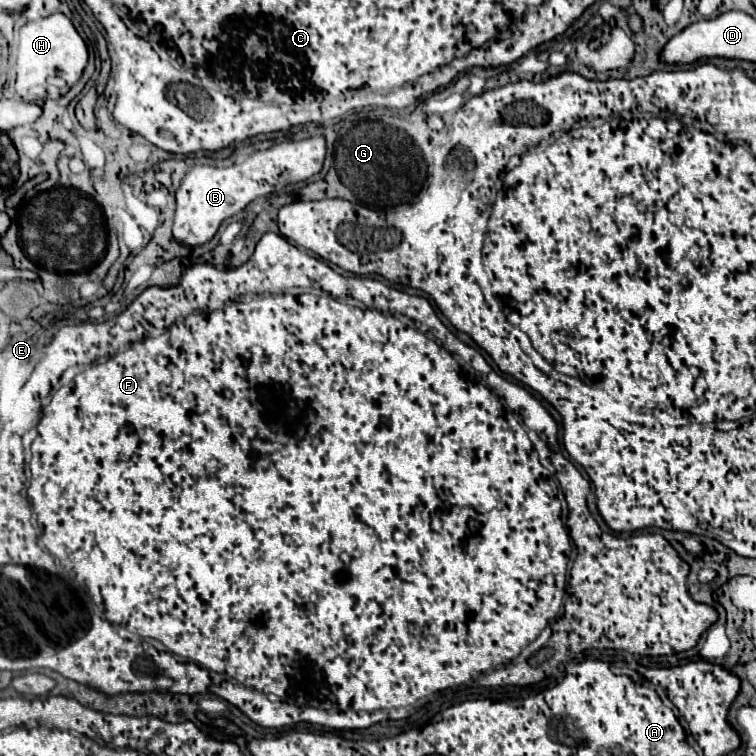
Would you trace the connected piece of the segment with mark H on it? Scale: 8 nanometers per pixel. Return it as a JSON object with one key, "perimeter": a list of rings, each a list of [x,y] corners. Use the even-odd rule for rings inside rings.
{"perimeter":[[[50,14],[20,28],[16,52],[16,82],[14,88],[22,100],[36,102],[40,98],[60,98],[82,76],[89,58],[89,50],[72,22],[64,14]]]}

